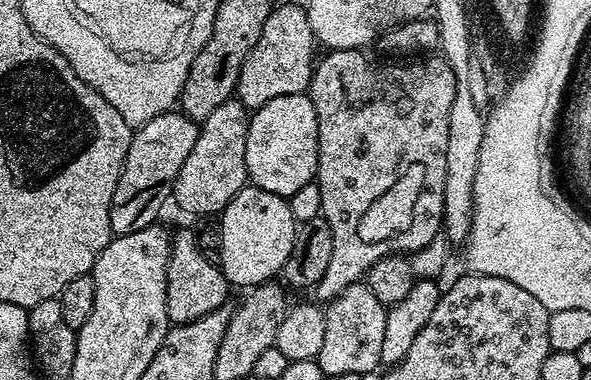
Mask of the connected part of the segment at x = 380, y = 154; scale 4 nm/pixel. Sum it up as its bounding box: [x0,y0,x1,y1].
[306,49,458,303]

